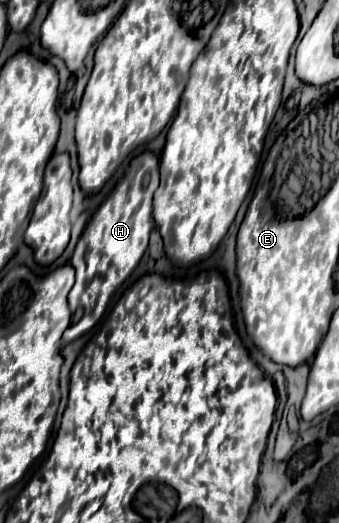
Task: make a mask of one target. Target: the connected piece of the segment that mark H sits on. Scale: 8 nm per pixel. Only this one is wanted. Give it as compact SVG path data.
M145 150L131 160L119 184L113 188L109 198L99 206L99 210L85 226L71 258L77 276L67 298L71 308L71 324L63 332L63 344L69 344L71 340L79 338L99 322L113 292L139 264L143 252L147 250L149 232L153 228L151 198L157 184L159 184L159 158L153 152Z

